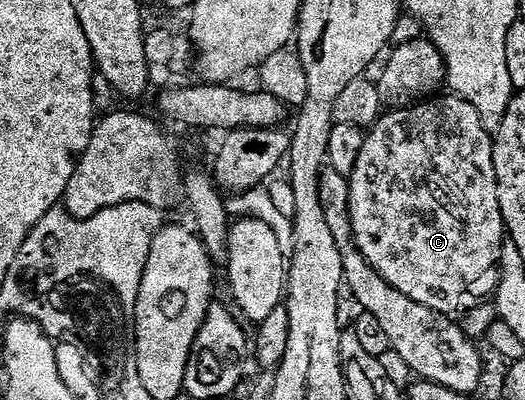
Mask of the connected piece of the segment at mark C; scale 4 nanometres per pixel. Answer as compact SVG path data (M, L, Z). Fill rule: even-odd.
M433 96L428 100L418 101L404 108L393 108L382 113L381 117L373 123L371 129L365 135L363 152L359 152L359 160L355 160L353 175L349 180L349 215L351 216L351 228L353 229L353 242L357 250L369 261L371 268L391 284L403 296L415 300L415 304L423 304L429 310L437 310L441 314L452 315L453 310L461 306L465 293L501 261L501 250L507 245L507 231L503 212L499 208L499 188L495 180L495 160L493 159L493 138L490 131L485 129L483 120L470 102L465 98L448 96Z

